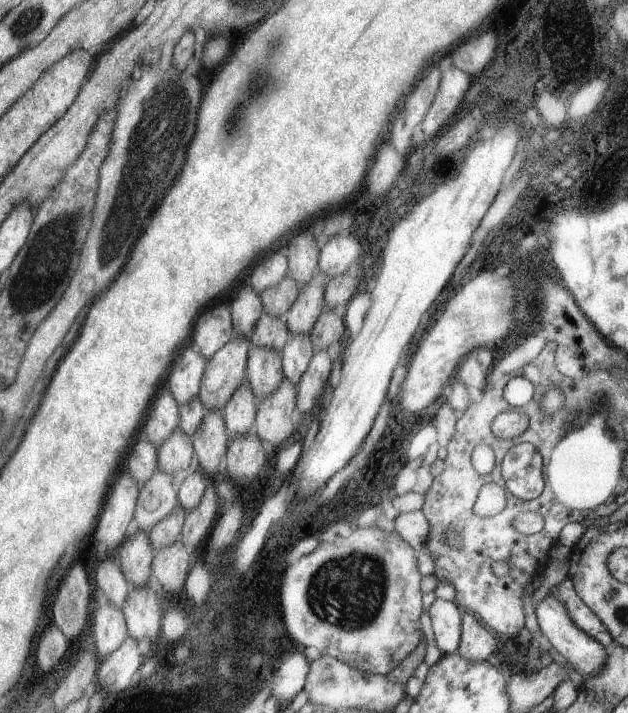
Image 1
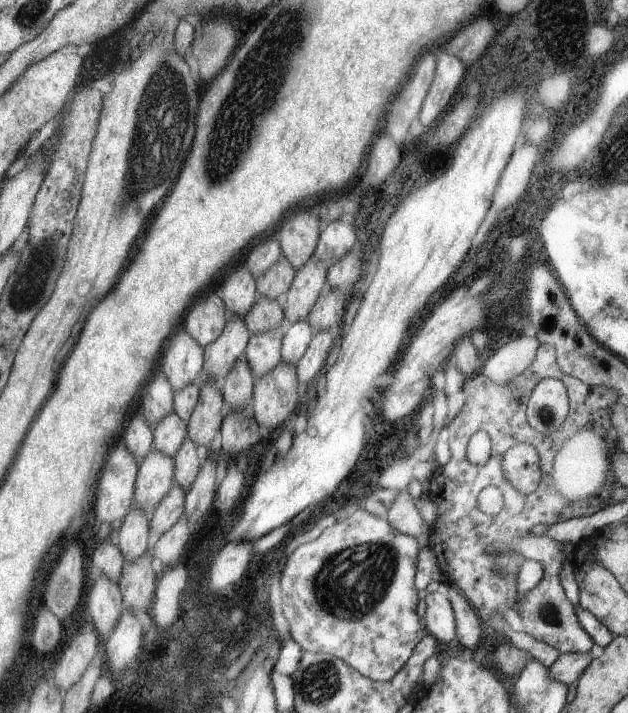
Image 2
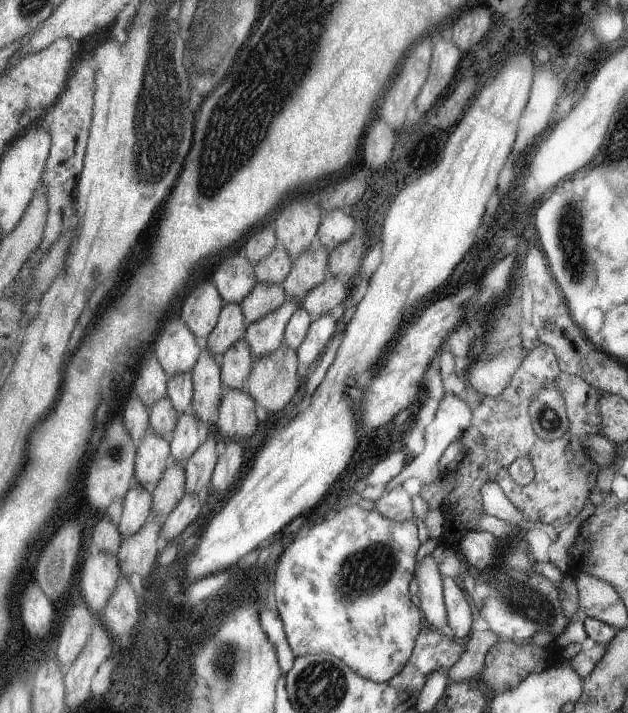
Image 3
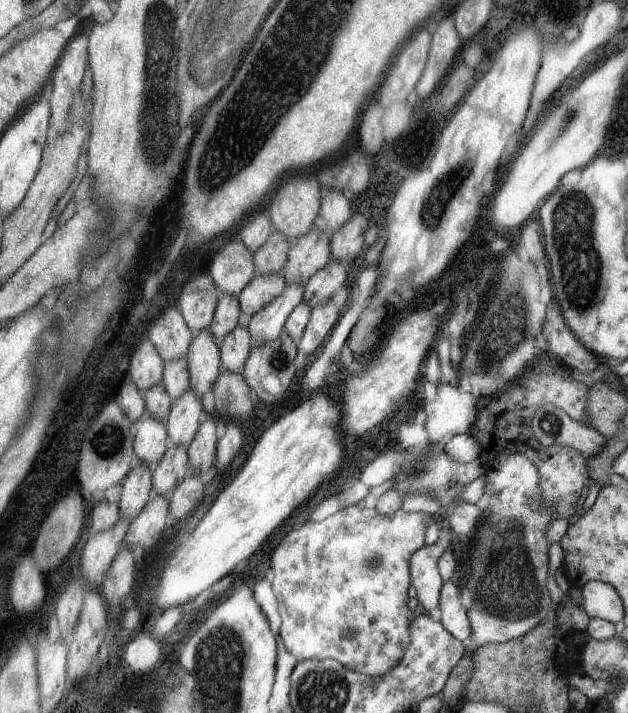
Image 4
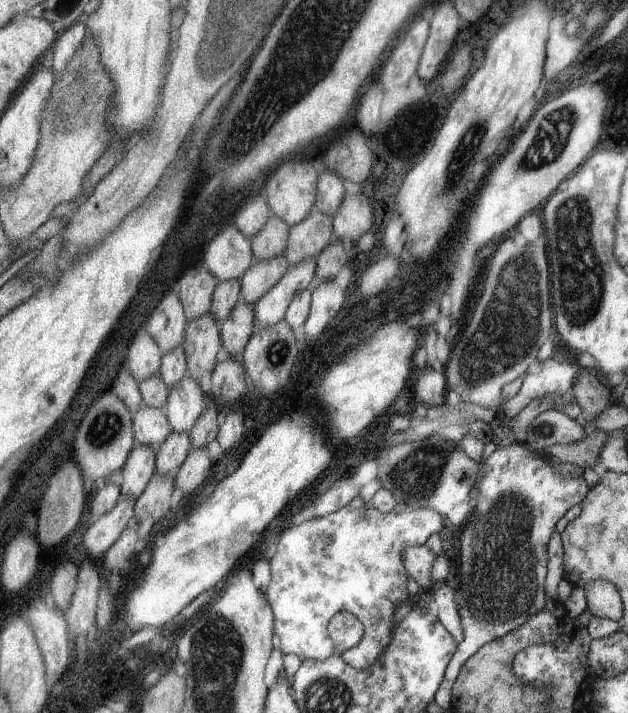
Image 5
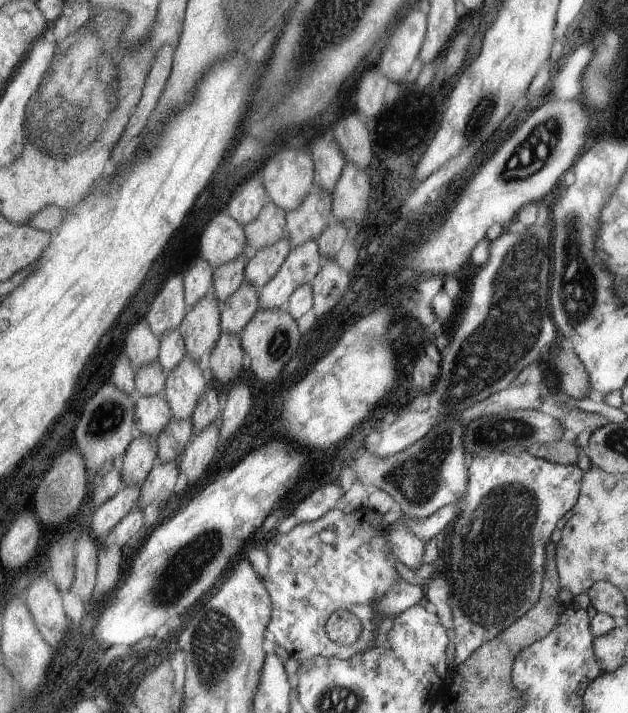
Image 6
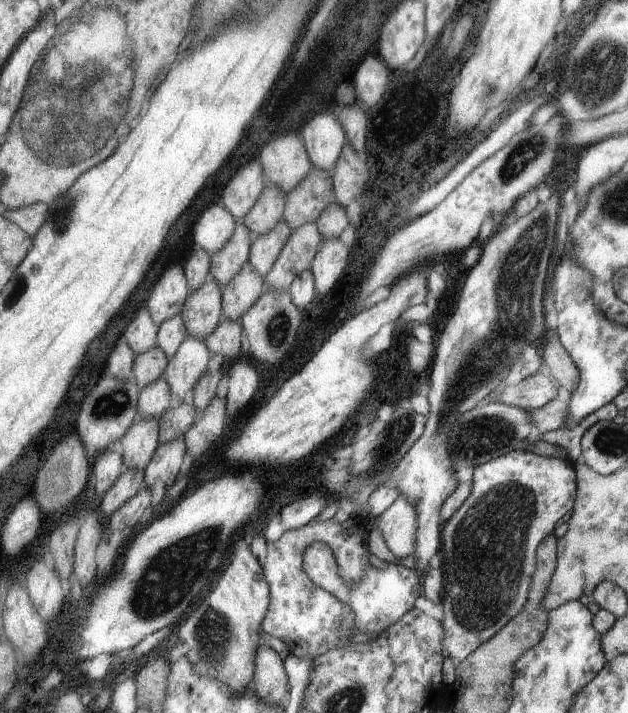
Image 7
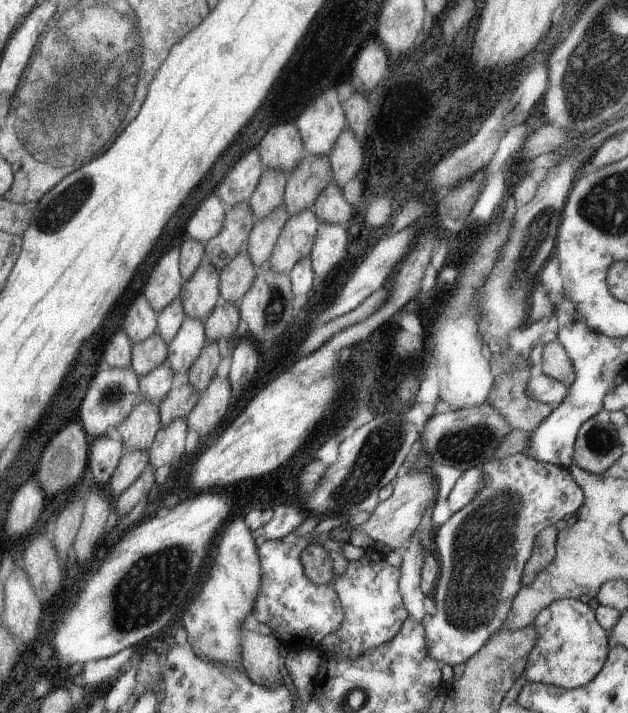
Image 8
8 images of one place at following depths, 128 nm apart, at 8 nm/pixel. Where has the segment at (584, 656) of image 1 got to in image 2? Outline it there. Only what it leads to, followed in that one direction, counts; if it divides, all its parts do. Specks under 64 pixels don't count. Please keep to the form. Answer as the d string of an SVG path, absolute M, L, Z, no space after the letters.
M560 558L548 562L548 572L544 572L544 577L540 583L523 597L520 597L514 610L520 612L520 622L522 630L527 635L534 637L538 641L549 644L560 651L560 653L590 653L595 642L584 629L581 628L577 620L574 606L566 598L559 573L561 571Z

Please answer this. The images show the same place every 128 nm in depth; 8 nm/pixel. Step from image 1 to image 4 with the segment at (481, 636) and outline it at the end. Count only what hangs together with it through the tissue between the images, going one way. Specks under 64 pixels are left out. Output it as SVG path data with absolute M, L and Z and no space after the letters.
M446 581L442 585L439 598L441 623L452 636L466 642L470 636L470 621L468 621L466 608L460 603L459 596L460 591L452 581Z

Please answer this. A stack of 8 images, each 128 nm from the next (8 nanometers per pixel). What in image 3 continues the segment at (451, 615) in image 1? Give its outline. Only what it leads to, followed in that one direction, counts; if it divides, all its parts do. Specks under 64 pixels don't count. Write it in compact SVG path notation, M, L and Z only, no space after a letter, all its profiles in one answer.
M426 555L418 564L416 582L418 582L418 596L420 608L425 612L428 627L437 628L438 632L449 632L448 610L443 596L443 575L438 571L434 557Z

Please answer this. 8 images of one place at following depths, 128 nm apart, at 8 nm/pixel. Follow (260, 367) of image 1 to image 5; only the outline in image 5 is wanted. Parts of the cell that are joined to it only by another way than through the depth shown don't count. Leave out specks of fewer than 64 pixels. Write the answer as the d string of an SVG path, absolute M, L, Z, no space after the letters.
M309 258L296 264L294 268L289 269L288 274L276 287L271 288L258 300L253 308L257 326L262 328L276 326L278 322L284 320L286 310L294 296L314 285L316 260L317 258Z

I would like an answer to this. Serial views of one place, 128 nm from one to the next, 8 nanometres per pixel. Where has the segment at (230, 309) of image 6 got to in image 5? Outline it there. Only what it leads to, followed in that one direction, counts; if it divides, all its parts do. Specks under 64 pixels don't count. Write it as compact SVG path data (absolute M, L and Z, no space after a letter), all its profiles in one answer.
M240 300L230 316L219 324L220 340L228 358L240 359L242 352L255 331L255 318L250 304Z

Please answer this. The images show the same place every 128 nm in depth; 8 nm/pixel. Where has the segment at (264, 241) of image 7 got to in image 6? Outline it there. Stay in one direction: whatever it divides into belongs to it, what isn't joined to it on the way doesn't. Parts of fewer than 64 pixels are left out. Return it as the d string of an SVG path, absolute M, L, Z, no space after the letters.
M286 238L268 248L251 253L244 268L244 279L254 288L264 288L277 275L289 258L292 243Z

